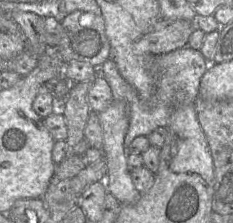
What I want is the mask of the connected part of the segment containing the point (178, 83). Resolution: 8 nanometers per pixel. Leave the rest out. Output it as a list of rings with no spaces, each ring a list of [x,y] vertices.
[[[190,46],[179,48],[167,54],[153,58],[155,76],[155,94],[152,99],[144,101],[137,91],[122,77],[116,63],[108,59],[99,69],[99,74],[108,82],[114,100],[123,100],[129,106],[129,125],[124,139],[124,148],[129,153],[132,141],[138,136],[148,136],[158,127],[166,127],[172,111],[178,107],[195,104],[199,98],[201,79],[210,63],[199,50]]]

